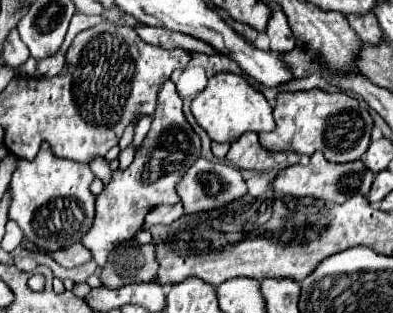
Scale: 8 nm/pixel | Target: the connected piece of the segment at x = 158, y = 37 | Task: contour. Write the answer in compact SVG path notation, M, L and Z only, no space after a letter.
M139 25L137 33L139 33L139 37L143 37L143 41L165 47L165 49L187 49L187 51L215 55L215 49L211 49L211 45L207 45L205 41L199 41L195 37L187 37L185 33L157 29L157 27L149 27L149 25Z

